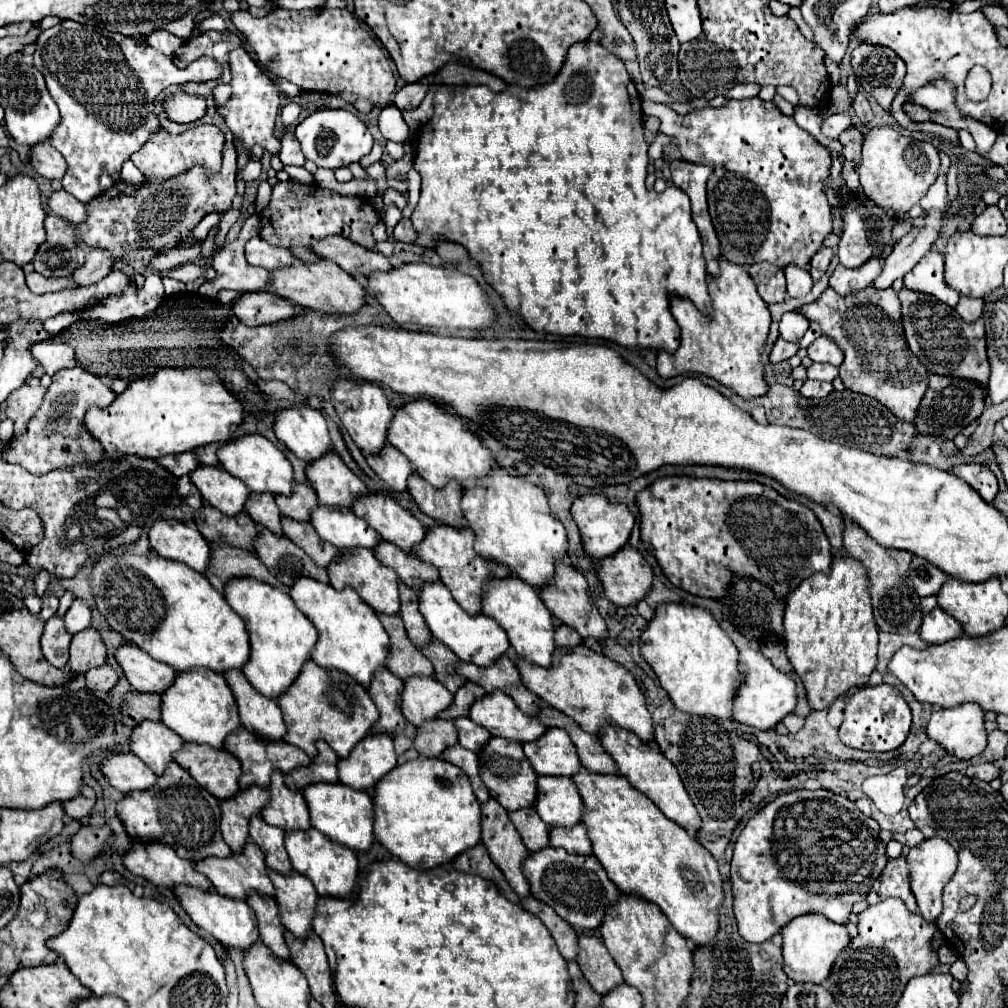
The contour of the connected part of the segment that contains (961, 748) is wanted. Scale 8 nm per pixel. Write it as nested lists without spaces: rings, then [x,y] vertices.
[[[977,703],[935,709],[927,723],[927,735],[957,759],[973,759],[987,747],[983,715],[985,711]]]

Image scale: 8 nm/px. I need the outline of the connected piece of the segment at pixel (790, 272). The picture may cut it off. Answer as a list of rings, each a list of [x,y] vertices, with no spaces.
[[[787,265],[785,275],[787,275],[787,295],[789,297],[805,297],[811,291],[813,279],[807,269],[801,269],[797,265]]]

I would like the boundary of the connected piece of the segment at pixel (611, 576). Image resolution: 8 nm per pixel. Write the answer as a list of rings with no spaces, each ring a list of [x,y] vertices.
[[[629,543],[613,557],[593,563],[605,597],[615,605],[635,605],[651,591],[653,569]]]

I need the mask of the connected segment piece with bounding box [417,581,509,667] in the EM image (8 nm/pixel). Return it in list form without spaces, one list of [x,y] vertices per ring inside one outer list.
[[[441,581],[423,585],[417,591],[417,597],[419,597],[419,611],[425,617],[425,623],[431,629],[433,639],[445,643],[461,661],[487,667],[495,659],[507,653],[509,639],[507,633],[501,629],[501,625],[483,613],[469,615],[467,611],[463,611],[461,605],[451,597],[449,589]]]

